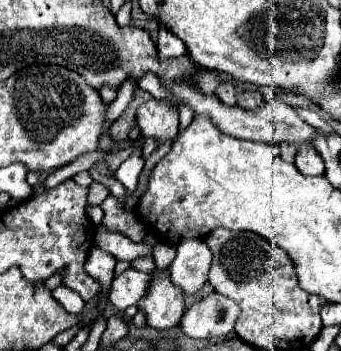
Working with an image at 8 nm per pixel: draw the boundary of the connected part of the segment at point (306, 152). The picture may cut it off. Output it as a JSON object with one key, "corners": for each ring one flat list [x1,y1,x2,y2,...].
{"corners":[[299,148,295,166,303,176,323,176,325,166,315,148]]}

